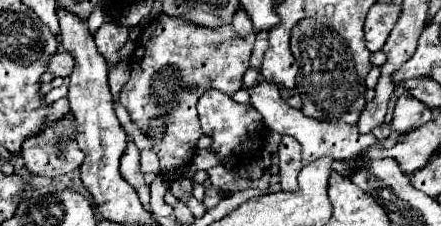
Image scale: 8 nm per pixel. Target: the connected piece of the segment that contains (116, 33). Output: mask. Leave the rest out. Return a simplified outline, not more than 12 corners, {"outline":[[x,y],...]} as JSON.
{"outline":[[104,22],[94,36],[108,68],[120,64],[120,50],[128,32]]}

